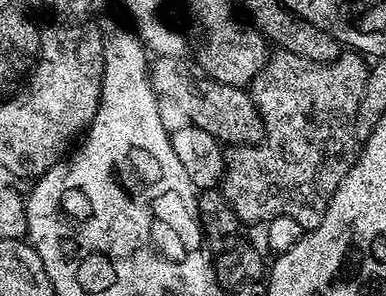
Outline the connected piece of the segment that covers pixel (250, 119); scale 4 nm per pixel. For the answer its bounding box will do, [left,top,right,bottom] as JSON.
[149,54,262,145]

